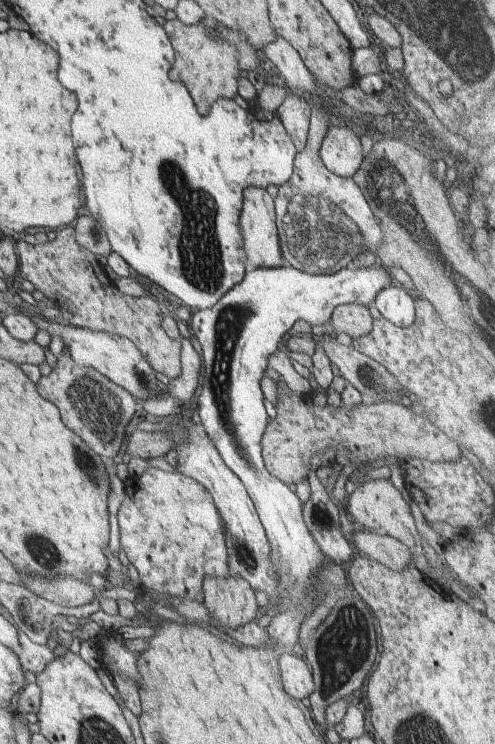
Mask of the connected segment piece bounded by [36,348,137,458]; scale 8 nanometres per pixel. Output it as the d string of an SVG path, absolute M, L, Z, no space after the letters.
M68 349L57 360L49 376L42 376L36 385L42 398L57 404L62 422L101 457L113 458L124 442L124 428L136 412L136 399L92 367L79 367Z

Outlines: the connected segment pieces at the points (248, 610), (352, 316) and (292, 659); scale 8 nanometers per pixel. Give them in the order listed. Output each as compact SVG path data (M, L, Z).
M241 576L206 578L203 582L203 603L215 626L235 629L257 620L262 609L257 605L254 590Z
M352 303L340 305L329 318L333 334L344 332L353 339L367 335L373 327L373 318L368 307Z
M281 651L279 667L283 687L292 698L301 701L315 691L311 668L303 656Z

